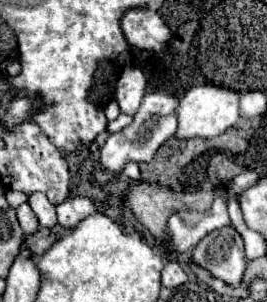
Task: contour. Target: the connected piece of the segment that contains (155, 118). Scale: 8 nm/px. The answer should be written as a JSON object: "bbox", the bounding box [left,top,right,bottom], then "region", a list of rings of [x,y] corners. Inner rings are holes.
{"bbox":[93,89,177,185],"region":[[[161,89],[161,91],[155,91],[155,93],[147,93],[143,97],[143,103],[133,119],[131,125],[113,133],[107,143],[103,145],[101,149],[101,157],[99,157],[99,169],[95,171],[97,175],[93,177],[95,185],[105,185],[109,183],[111,179],[115,179],[117,173],[123,171],[125,163],[129,161],[151,161],[153,155],[157,153],[157,149],[173,135],[173,129],[177,127],[177,115],[175,115],[175,107],[177,107],[177,97],[169,95],[169,91]]]}

